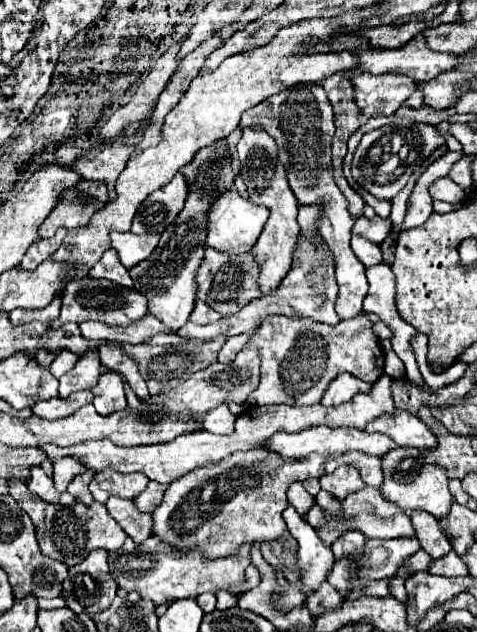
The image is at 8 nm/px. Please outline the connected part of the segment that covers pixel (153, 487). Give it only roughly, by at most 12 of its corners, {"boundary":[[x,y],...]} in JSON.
{"boundary":[[150,481],[134,505],[142,513],[152,513],[162,503],[168,485]]}

